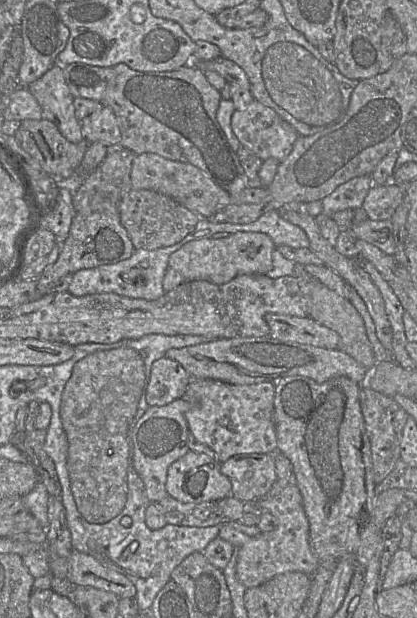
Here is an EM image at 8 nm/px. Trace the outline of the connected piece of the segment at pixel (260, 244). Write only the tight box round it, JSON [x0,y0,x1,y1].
[163,232,277,292]

